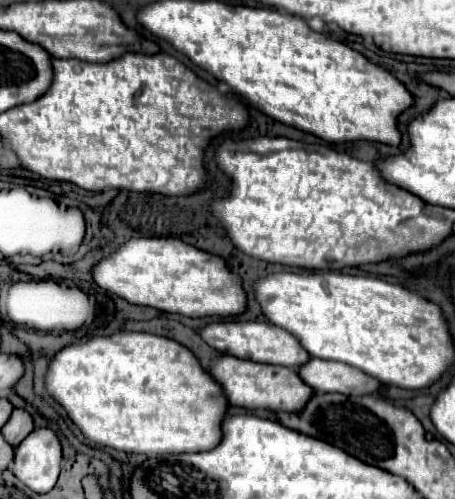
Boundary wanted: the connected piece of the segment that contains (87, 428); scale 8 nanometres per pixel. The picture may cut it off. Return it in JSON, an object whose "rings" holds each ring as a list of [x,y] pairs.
{"rings":[[[125,330],[113,336],[93,336],[87,342],[57,350],[45,372],[45,390],[65,408],[87,440],[137,454],[179,454],[213,448],[219,442],[219,426],[227,408],[217,382],[209,378],[185,346],[163,336]]]}

